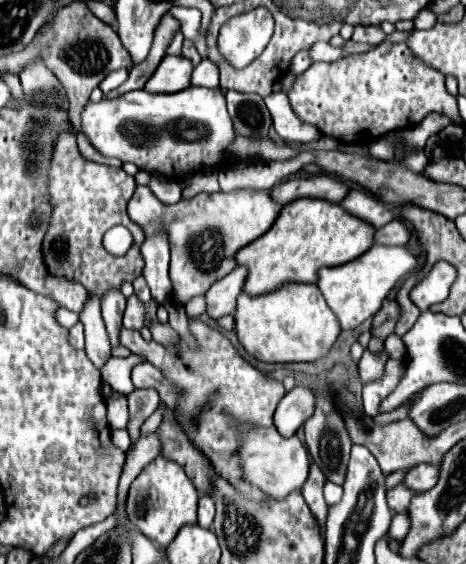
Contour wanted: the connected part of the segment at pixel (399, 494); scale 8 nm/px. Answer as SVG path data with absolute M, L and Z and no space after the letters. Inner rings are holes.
M397 484L395 488L391 488L391 490L387 492L387 502L391 504L393 510L407 512L407 508L409 508L413 496L417 496L417 494L419 494L419 492L415 492L415 490L407 490L403 484Z

